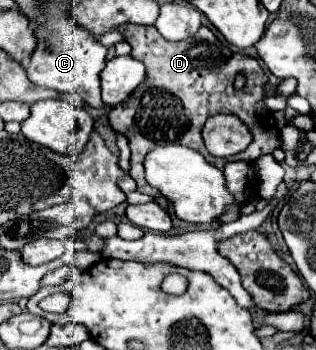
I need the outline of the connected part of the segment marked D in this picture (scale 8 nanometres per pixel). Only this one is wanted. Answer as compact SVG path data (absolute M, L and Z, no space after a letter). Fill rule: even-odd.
M122 25L118 27L118 31L132 45L130 55L148 67L144 83L128 97L128 101L124 101L122 105L114 107L108 113L110 127L122 131L130 141L130 149L132 149L130 175L134 177L140 193L152 197L160 195L156 189L152 189L146 183L144 167L142 167L144 155L156 145L172 141L172 143L192 147L200 151L204 157L208 157L200 133L204 121L216 113L234 113L252 129L254 141L244 151L242 159L246 157L246 161L252 163L260 155L272 153L282 147L280 129L276 127L272 113L264 105L264 87L268 83L268 77L254 57L230 51L224 43L218 41L218 37L208 27L202 27L194 39L186 39L182 43L166 41L156 27ZM210 69L212 69L212 93L208 93L206 89L206 77L210 75ZM238 73L246 77L246 85L242 89L234 87L234 77Z

